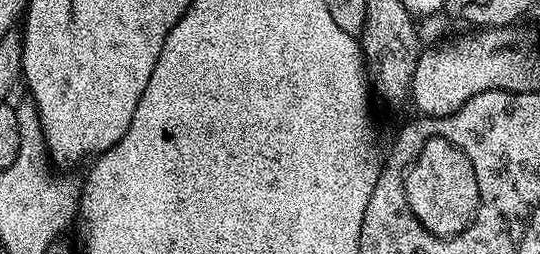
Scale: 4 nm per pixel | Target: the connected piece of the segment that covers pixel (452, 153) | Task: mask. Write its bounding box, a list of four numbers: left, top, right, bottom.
[394,129,476,235]

